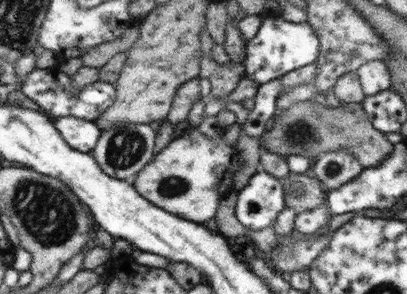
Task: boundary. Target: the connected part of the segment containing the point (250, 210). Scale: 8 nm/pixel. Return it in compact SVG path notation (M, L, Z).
M259 169L237 198L235 216L249 231L272 226L286 207L281 180Z

